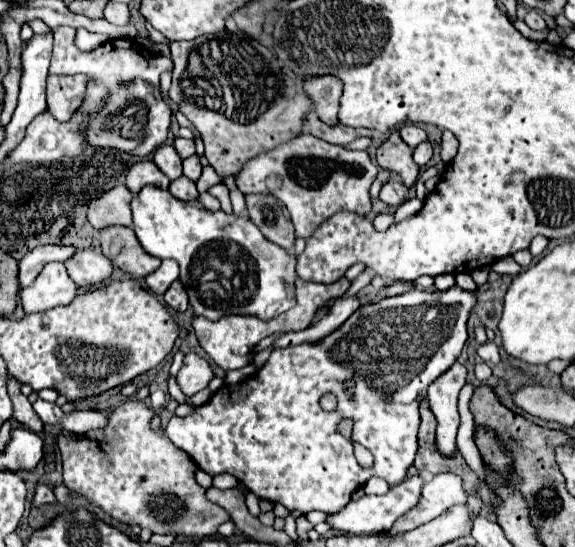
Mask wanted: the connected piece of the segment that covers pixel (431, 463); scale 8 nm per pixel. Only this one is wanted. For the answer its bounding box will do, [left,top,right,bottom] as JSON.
[415,400,499,508]

